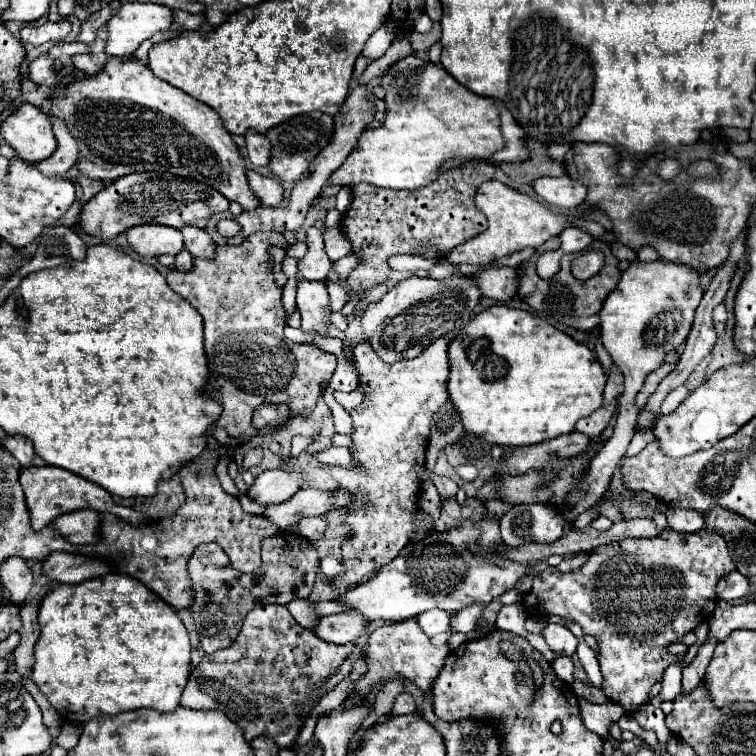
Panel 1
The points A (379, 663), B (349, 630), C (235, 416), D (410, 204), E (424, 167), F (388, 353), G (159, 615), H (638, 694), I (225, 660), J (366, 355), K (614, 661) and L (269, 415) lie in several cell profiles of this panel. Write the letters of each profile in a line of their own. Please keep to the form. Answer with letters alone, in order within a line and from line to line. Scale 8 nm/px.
A
B
C
D
E
F
G
H K
I
J
L

